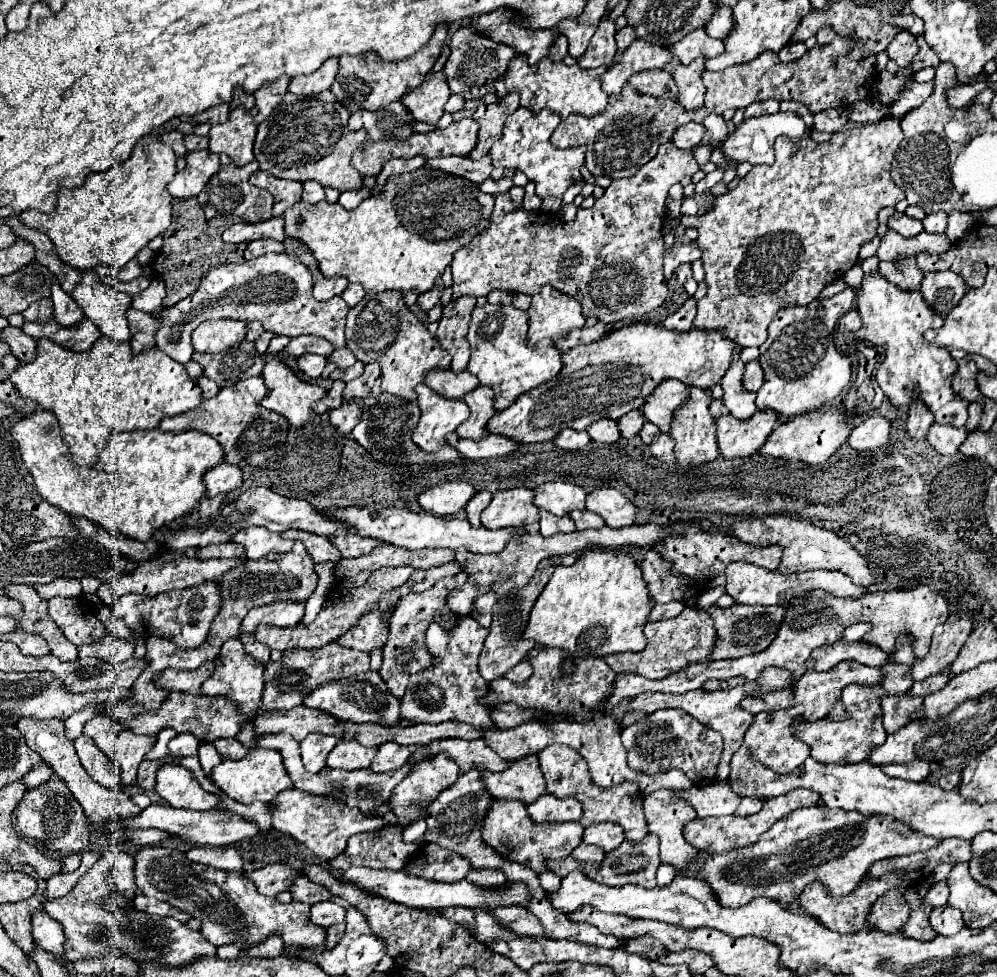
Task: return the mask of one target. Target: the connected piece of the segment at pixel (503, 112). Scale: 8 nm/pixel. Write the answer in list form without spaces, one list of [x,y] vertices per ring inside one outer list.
[[[508,94],[506,98],[498,100],[496,104],[480,104],[474,112],[474,120],[480,124],[478,130],[478,144],[474,148],[474,152],[470,154],[470,158],[478,160],[482,156],[486,156],[486,152],[490,150],[490,146],[494,144],[494,140],[498,140],[502,136],[502,126],[506,122],[506,118],[518,108],[518,94]]]

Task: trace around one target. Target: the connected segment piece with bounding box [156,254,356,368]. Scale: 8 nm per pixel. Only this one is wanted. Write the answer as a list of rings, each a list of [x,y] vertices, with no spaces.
[[[264,254],[254,260],[244,260],[240,264],[212,268],[208,274],[202,276],[200,286],[192,296],[180,300],[172,308],[162,308],[156,314],[164,318],[164,326],[156,334],[156,346],[170,358],[184,364],[194,354],[190,334],[204,320],[260,320],[264,330],[272,334],[284,334],[288,338],[294,338],[298,334],[314,334],[332,342],[334,350],[328,354],[328,360],[336,368],[348,368],[356,362],[352,352],[344,348],[344,326],[348,310],[350,306],[340,296],[334,296],[326,302],[314,300],[312,274],[302,262],[290,258],[288,254]]]

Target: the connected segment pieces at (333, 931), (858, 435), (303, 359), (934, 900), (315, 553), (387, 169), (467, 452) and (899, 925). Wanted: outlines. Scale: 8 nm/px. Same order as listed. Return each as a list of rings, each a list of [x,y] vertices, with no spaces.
[[[336,924],[336,926],[330,926],[328,928],[328,934],[326,934],[326,948],[330,950],[332,946],[336,946],[344,936],[344,924]]]
[[[870,416],[860,426],[856,426],[848,438],[848,444],[858,450],[878,450],[884,448],[890,438],[890,422],[884,416]]]
[[[304,354],[298,360],[298,368],[308,376],[308,378],[320,378],[322,370],[326,368],[328,360],[326,356],[316,356],[316,354]]]
[[[944,880],[936,882],[932,888],[928,888],[928,892],[924,896],[924,904],[930,904],[932,908],[946,904],[946,900],[948,900],[948,886]]]
[[[288,530],[284,532],[286,538],[292,538],[292,540],[300,540],[308,554],[314,558],[314,562],[338,562],[342,556],[340,552],[336,550],[336,546],[324,538],[324,536],[316,536],[316,534],[310,534],[310,532],[304,532],[304,530]]]
[[[414,156],[414,158],[408,158],[408,160],[404,160],[404,158],[392,158],[392,160],[388,160],[384,164],[382,172],[376,176],[376,186],[374,186],[372,196],[378,198],[382,194],[382,190],[384,190],[384,186],[386,186],[386,182],[388,182],[390,176],[400,176],[404,172],[412,172],[412,170],[424,166],[424,164],[426,164],[426,160],[422,156]]]
[[[456,432],[448,434],[448,444],[456,448],[466,458],[502,458],[506,454],[512,454],[520,450],[520,444],[514,440],[508,440],[500,434],[488,434],[484,440],[474,442],[456,436]]]
[[[888,892],[884,898],[876,900],[870,914],[870,924],[880,932],[900,932],[908,922],[910,908],[906,906],[904,898],[896,892]]]

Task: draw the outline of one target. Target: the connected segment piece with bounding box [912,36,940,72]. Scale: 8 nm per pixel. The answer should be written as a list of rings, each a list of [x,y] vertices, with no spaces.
[[[916,36],[916,42],[918,42],[918,54],[912,60],[912,72],[918,72],[918,70],[922,70],[926,66],[938,66],[940,58],[932,52],[932,48],[928,48],[924,38]]]

